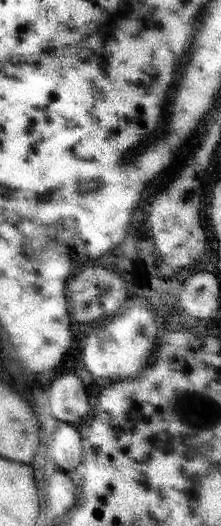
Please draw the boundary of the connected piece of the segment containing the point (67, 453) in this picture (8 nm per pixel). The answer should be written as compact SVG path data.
M60 424L52 438L52 460L62 470L74 470L80 464L82 456L82 438L70 424Z

